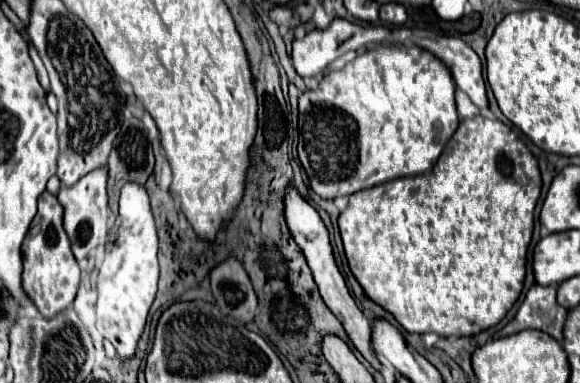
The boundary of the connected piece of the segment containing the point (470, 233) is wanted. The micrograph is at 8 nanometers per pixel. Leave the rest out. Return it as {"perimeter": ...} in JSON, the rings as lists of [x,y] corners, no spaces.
{"perimeter":[[[483,116],[461,120],[459,128],[443,148],[443,154],[439,156],[437,164],[429,174],[395,178],[385,184],[359,190],[349,196],[347,208],[339,214],[339,234],[343,240],[349,270],[353,272],[355,280],[361,284],[365,296],[373,300],[377,306],[381,306],[385,312],[389,312],[399,322],[399,326],[403,326],[407,332],[415,332],[415,334],[435,332],[439,336],[473,336],[477,332],[483,332],[489,326],[495,326],[509,312],[509,308],[521,294],[523,280],[525,280],[527,246],[531,242],[531,232],[533,232],[533,210],[535,210],[539,192],[541,192],[541,174],[537,174],[537,160],[527,150],[527,146],[519,140],[517,132],[511,126]]]}

